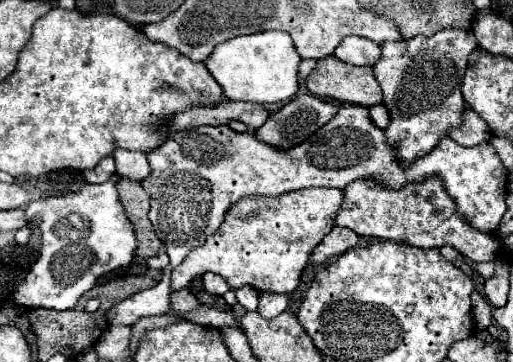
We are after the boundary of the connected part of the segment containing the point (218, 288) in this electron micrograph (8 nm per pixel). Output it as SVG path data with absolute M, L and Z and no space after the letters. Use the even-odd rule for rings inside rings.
M207 272L207 274L203 276L203 284L205 284L205 290L207 290L207 292L211 292L211 294L219 294L219 296L223 296L225 292L231 290L229 284L227 284L221 276L211 274L211 272Z

